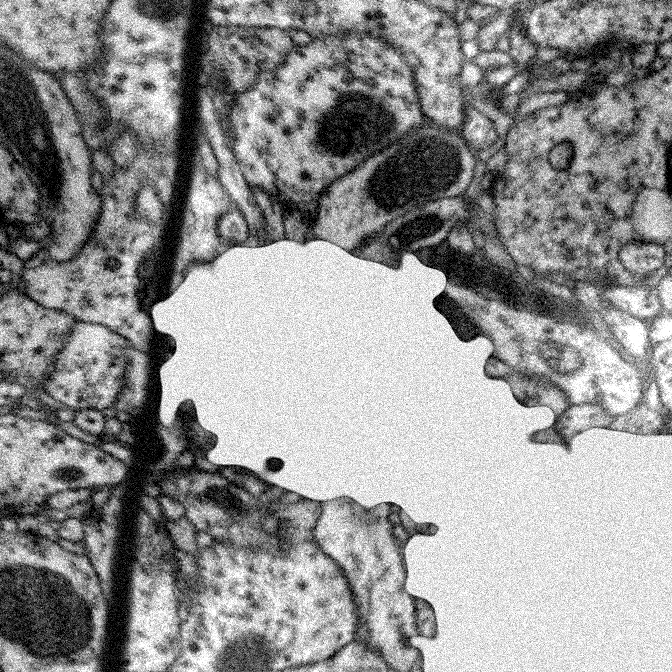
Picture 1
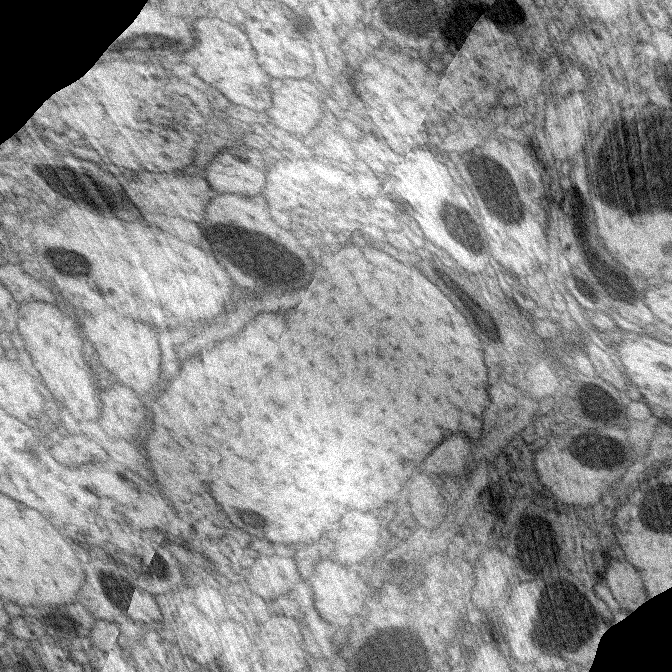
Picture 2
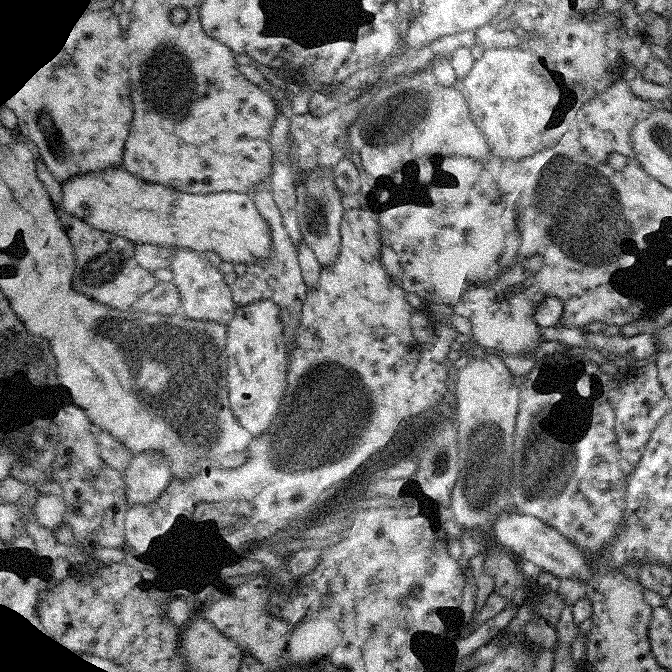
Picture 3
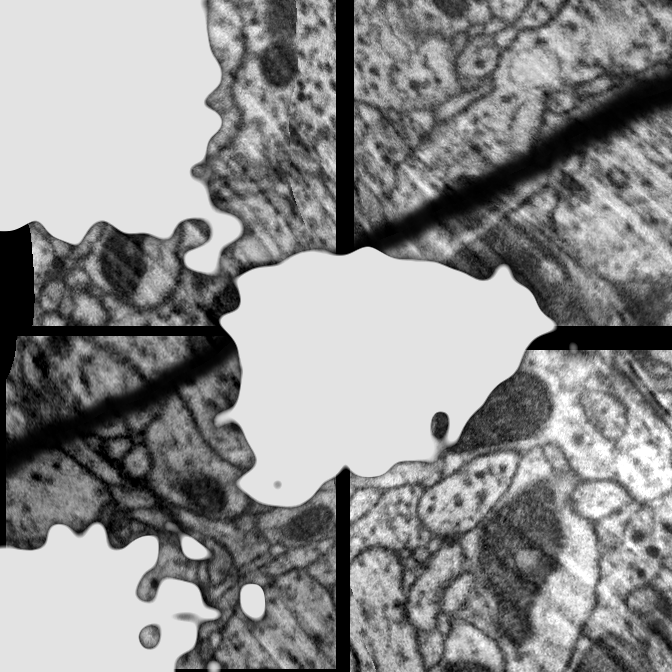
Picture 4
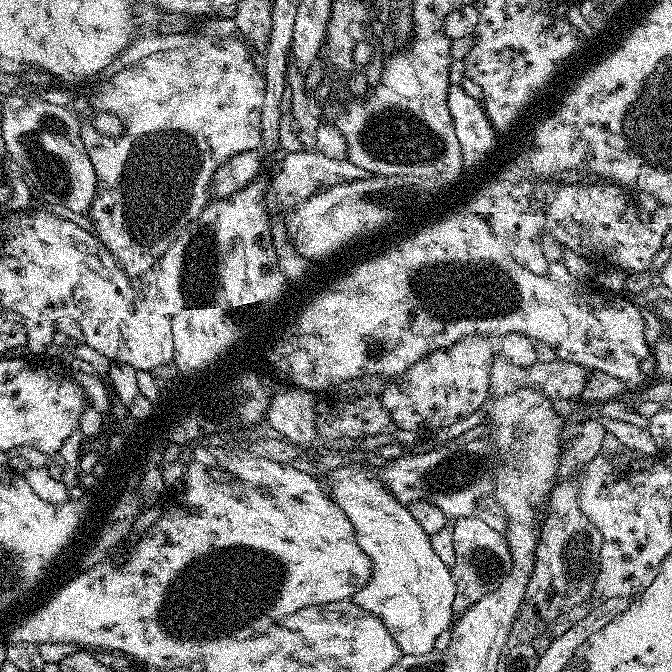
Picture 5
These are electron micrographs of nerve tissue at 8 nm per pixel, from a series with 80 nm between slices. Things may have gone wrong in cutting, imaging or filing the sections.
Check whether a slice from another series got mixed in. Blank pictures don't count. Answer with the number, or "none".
2

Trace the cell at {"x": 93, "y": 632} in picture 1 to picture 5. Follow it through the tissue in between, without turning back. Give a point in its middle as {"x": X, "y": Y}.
{"x": 6, "y": 589}

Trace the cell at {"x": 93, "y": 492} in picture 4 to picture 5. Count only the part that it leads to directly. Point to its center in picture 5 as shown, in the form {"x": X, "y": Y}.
{"x": 25, "y": 400}

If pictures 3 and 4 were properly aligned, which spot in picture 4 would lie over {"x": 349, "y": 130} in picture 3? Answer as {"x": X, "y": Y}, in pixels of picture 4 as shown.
{"x": 227, "y": 520}

